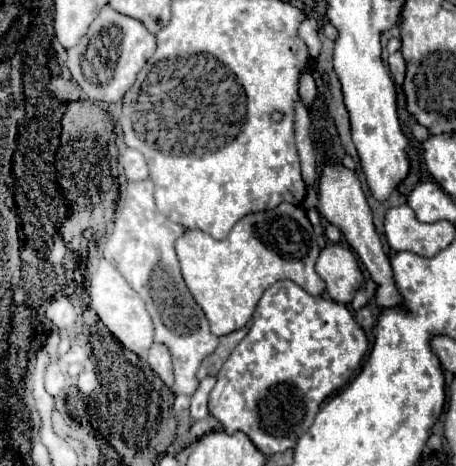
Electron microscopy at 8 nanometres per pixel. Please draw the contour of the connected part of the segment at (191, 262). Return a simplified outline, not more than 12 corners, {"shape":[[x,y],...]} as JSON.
{"shape":[[304,207],[248,213],[224,241],[178,237],[186,287],[218,337],[290,279],[310,295],[320,247]]}

